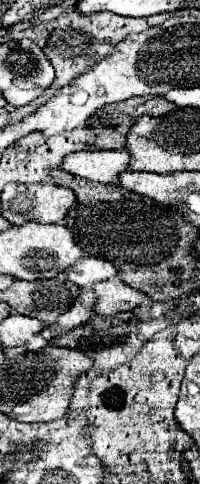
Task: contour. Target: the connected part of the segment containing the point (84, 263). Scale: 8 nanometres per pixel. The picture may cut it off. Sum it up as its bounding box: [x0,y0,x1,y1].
[63,256,121,288]

